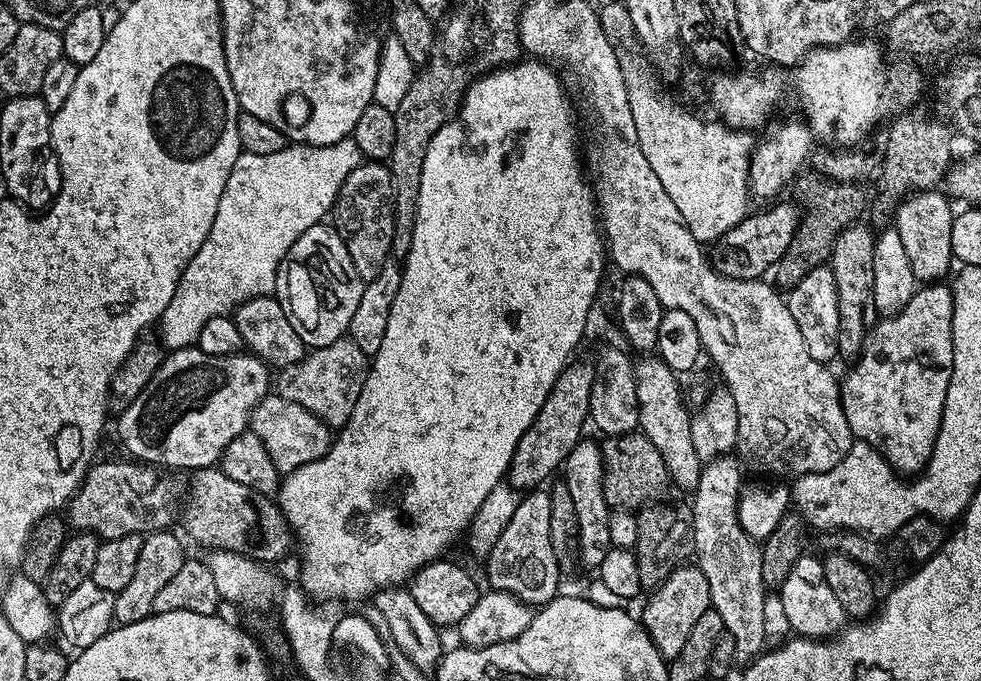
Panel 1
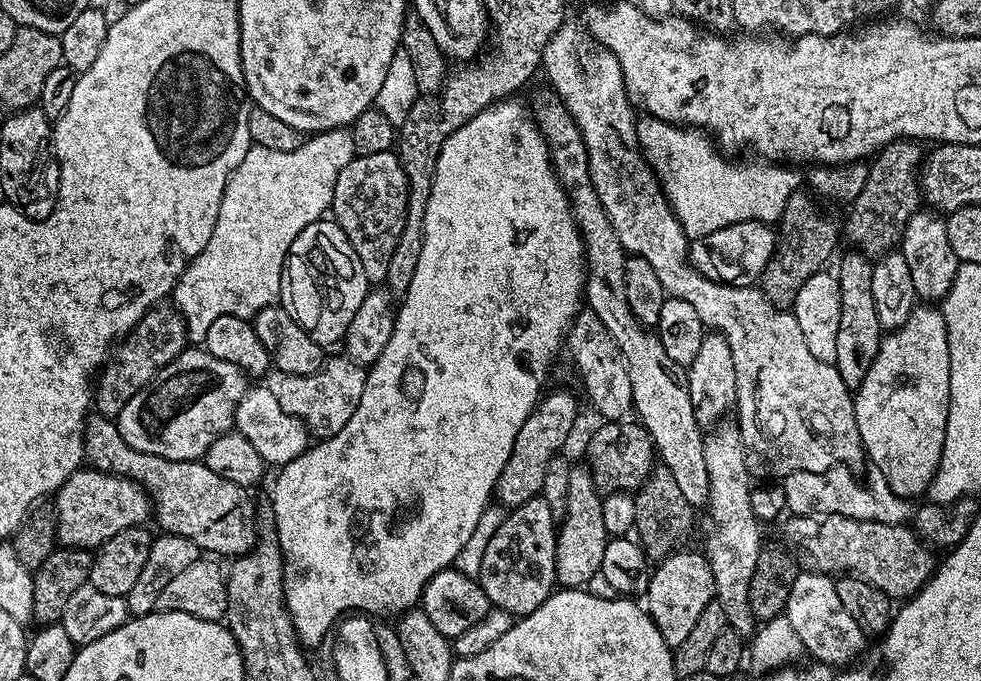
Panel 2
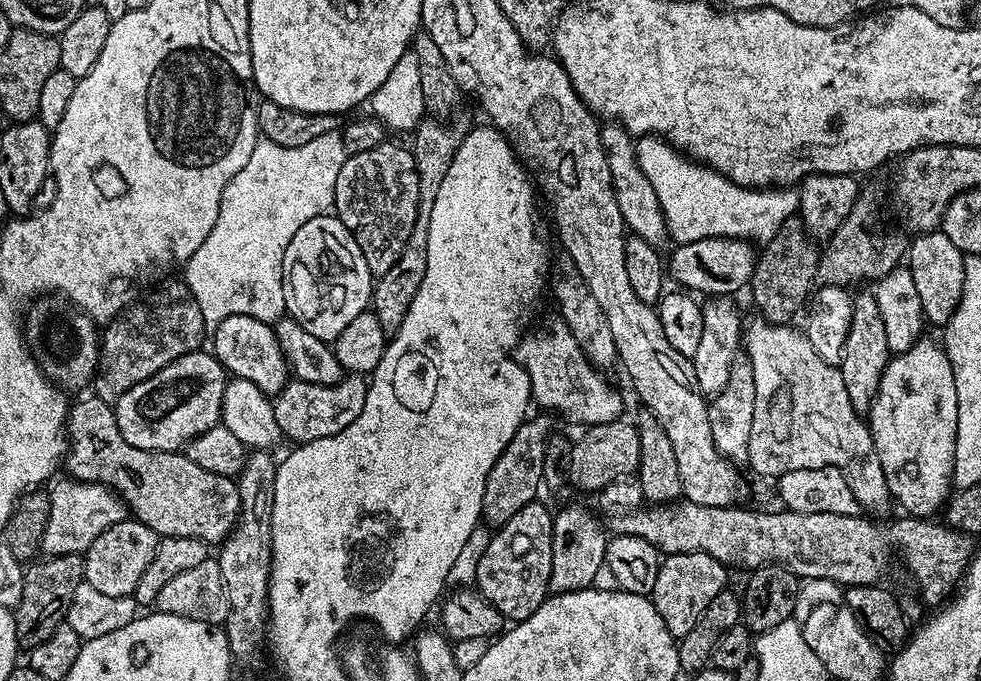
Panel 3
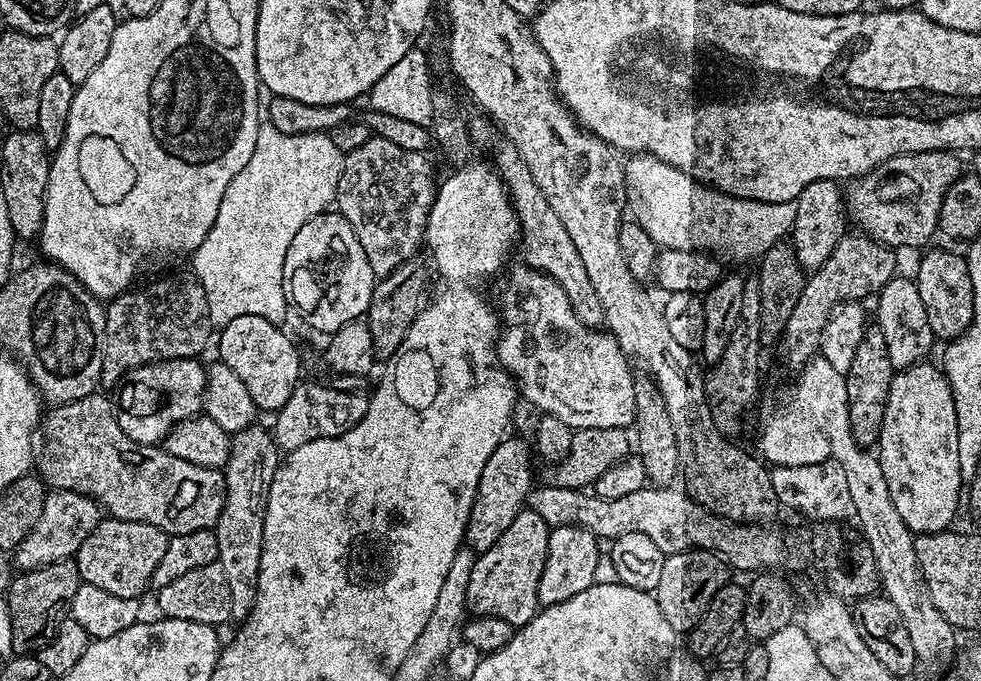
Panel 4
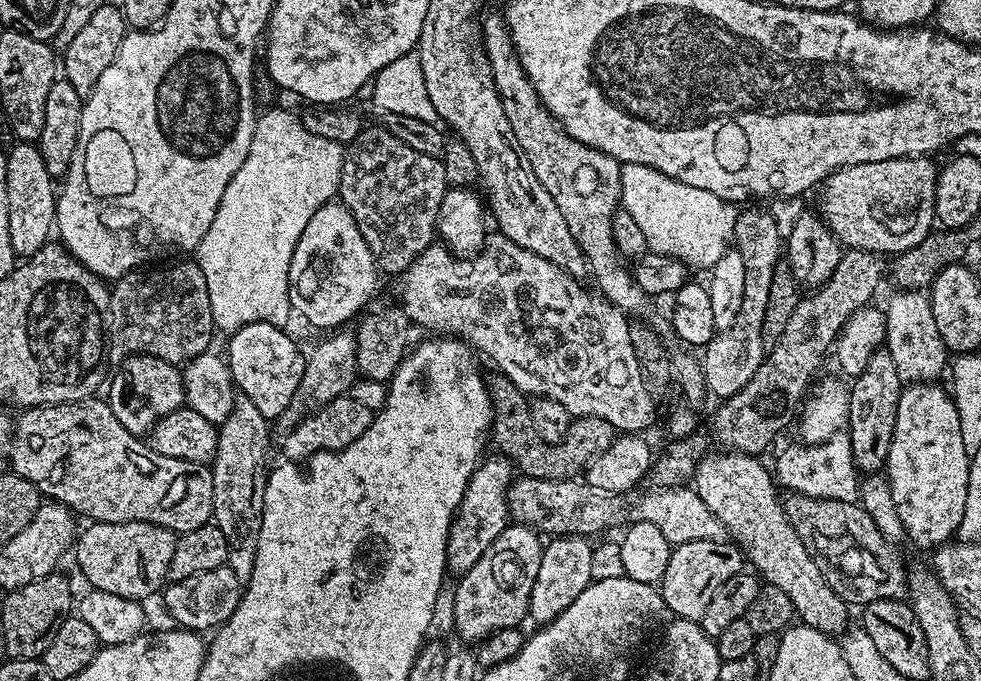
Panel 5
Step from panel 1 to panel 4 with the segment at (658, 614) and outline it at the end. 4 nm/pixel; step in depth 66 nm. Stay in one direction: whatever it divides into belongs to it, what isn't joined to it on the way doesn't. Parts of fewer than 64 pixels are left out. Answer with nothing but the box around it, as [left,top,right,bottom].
[654,550,729,633]

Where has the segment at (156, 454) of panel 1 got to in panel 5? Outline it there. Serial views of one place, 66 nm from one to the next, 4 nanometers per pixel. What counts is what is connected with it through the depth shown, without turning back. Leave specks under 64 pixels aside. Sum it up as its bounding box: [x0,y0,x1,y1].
[106,356,185,437]

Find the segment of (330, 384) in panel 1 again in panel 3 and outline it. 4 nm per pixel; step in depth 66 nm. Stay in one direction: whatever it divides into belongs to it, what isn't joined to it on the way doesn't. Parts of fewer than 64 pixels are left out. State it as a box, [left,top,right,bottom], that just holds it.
[272,374,368,442]

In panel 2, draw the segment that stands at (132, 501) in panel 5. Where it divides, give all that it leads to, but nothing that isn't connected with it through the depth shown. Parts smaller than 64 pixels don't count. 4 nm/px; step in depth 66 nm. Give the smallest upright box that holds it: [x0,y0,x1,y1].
[84,414,256,557]

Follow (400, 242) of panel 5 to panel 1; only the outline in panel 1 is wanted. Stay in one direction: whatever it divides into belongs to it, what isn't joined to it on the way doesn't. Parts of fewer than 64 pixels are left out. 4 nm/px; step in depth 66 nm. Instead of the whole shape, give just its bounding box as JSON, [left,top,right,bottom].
[333,161,396,283]

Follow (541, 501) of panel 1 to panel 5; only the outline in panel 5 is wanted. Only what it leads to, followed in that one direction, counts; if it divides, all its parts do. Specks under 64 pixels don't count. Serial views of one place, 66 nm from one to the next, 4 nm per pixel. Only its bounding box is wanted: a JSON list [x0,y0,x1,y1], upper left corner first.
[454,523,544,642]

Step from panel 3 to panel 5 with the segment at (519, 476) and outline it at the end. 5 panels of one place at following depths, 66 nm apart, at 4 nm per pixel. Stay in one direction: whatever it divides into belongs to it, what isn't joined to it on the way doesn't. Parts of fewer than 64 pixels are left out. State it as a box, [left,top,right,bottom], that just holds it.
[446,454,514,578]

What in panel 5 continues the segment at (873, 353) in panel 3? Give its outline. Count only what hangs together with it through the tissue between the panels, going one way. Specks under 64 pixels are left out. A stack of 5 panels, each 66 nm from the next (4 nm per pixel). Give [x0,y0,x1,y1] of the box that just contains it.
[846,346,902,474]

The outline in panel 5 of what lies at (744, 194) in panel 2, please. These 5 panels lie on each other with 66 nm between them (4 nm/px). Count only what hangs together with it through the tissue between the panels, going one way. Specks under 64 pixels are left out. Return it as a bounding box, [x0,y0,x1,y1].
[621,164,738,270]

